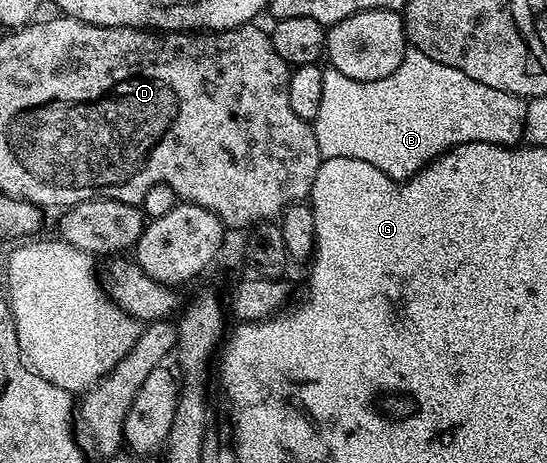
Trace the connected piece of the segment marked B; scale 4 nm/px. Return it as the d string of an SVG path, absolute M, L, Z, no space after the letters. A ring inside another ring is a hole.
M413 47L407 48L404 59L400 59L400 67L396 67L396 71L392 71L392 75L388 75L384 79L357 81L356 79L348 79L348 75L340 75L340 71L332 68L327 68L323 72L322 79L324 81L324 95L320 99L320 111L312 124L316 135L316 143L320 147L323 158L364 159L364 163L372 163L372 167L384 171L384 175L388 175L393 181L406 181L437 159L441 153L447 153L449 149L454 149L457 145L492 143L493 145L514 147L523 140L526 131L526 101L523 98L512 95L508 91L496 91L496 87L484 87L484 83L476 83L476 79L464 75L464 71L456 71L456 67L447 67L445 63L436 63L436 59L428 59L428 55L424 55L424 51Z

